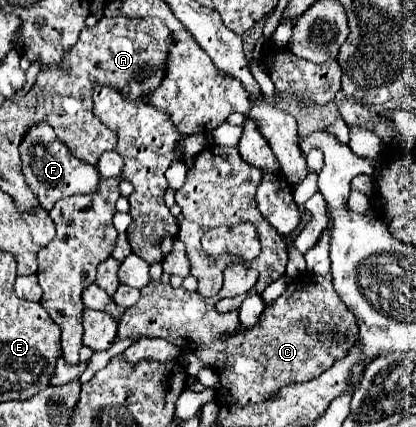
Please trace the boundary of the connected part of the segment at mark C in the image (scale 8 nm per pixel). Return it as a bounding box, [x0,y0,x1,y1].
[118,271,358,405]

